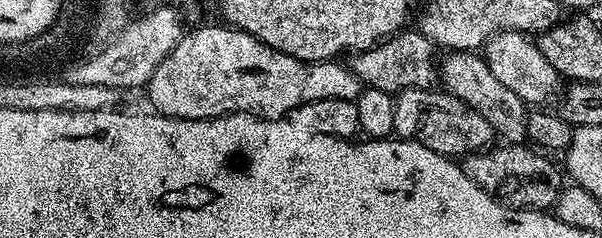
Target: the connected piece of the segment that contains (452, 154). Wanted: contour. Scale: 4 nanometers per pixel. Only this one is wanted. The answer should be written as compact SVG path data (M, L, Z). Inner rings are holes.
M438 87L406 89L394 97L394 133L401 140L415 141L451 159L468 153L481 153L496 137L484 115L476 115L468 103Z

